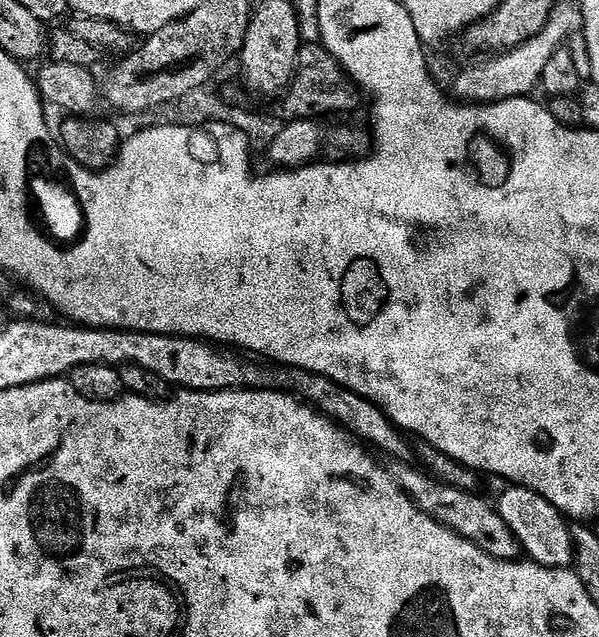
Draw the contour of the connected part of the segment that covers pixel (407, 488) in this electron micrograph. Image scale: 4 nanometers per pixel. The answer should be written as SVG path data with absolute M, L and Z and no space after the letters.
M399 462L394 465L393 475L397 483L403 487L404 492L415 501L416 506L425 514L429 514L437 522L441 522L449 530L461 534L473 546L485 550L493 558L498 560L518 561L521 549L513 530L505 526L505 520L497 511L496 505L487 500L482 500L482 495L465 490L455 489L453 486L442 484L428 475L422 467L410 468L407 462Z

